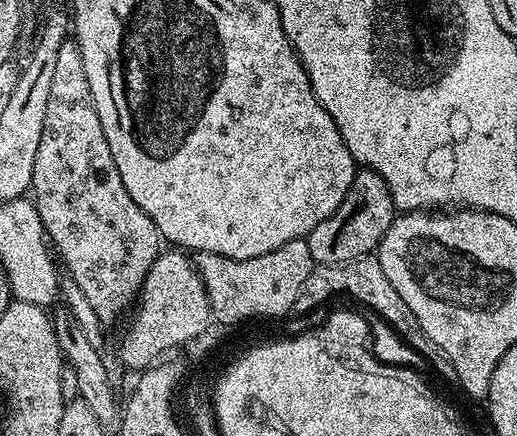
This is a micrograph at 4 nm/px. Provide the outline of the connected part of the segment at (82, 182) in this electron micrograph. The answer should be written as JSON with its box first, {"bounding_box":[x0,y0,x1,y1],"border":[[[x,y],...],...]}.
{"bounding_box":[29,40,161,322],"border":[[[71,40],[63,42],[61,52],[57,52],[49,105],[45,107],[45,128],[41,128],[41,142],[37,144],[37,158],[33,160],[29,194],[65,274],[67,269],[66,277],[75,282],[84,299],[89,300],[92,315],[103,322],[111,322],[123,313],[126,315],[139,297],[139,289],[145,284],[149,268],[153,268],[161,253],[161,235],[137,200],[129,196],[125,184],[121,184],[121,172],[117,172],[117,164],[113,164],[109,140],[105,140],[101,120],[97,120],[97,108],[93,108],[93,96],[89,92],[89,82],[85,80],[81,52]]]}

